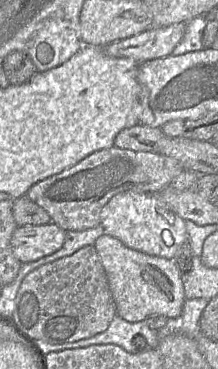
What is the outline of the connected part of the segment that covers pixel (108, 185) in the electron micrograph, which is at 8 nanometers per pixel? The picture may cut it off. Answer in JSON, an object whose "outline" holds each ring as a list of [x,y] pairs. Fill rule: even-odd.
{"outline":[[[115,146],[91,153],[74,166],[37,182],[24,195],[51,217],[52,223],[64,231],[83,231],[100,225],[100,213],[107,202],[121,192],[158,193],[185,169],[174,158],[153,152],[133,151]]]}

